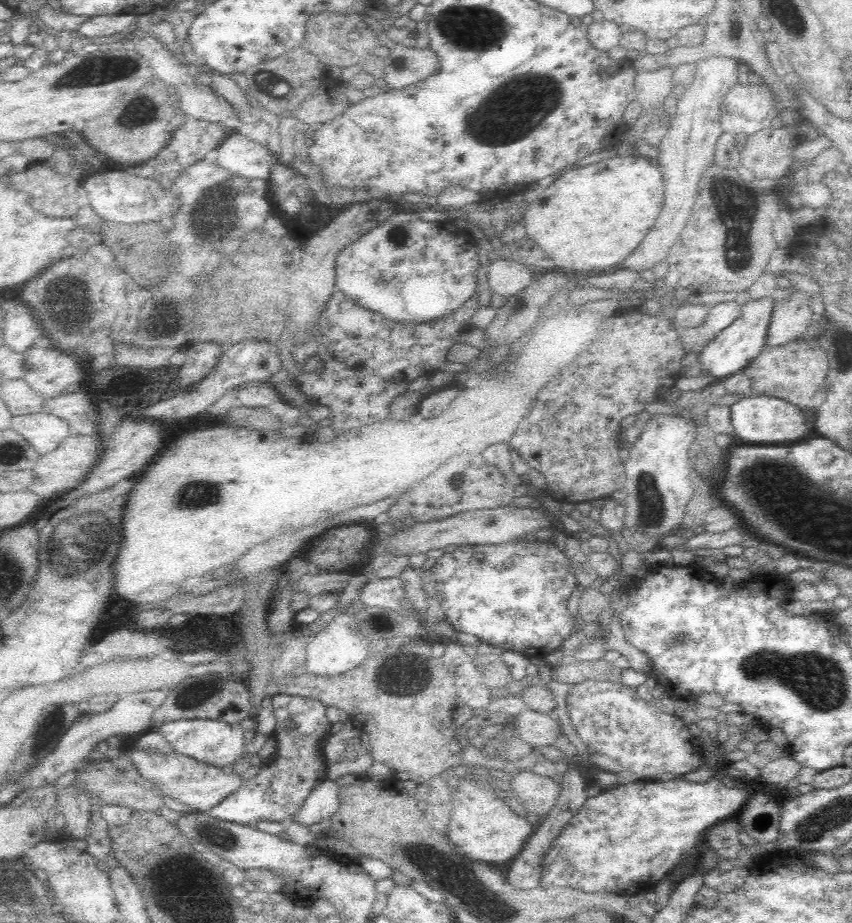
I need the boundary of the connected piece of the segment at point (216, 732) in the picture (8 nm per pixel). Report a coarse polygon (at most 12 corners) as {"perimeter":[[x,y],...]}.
{"perimeter":[[177,720],[156,728],[176,753],[228,769],[244,744],[238,723]]}

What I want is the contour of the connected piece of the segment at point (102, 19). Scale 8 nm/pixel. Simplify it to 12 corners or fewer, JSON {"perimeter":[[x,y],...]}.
{"perimeter":[[102,14],[83,22],[76,33],[102,38],[134,24],[134,14]]}

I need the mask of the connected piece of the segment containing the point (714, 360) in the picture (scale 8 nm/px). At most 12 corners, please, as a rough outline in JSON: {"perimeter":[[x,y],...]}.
{"perimeter":[[744,298],[741,316],[698,352],[722,379],[767,346],[774,300]]}

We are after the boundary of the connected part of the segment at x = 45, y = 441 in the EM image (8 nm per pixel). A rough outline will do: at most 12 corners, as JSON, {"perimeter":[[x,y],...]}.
{"perimeter":[[52,414],[14,416],[10,428],[40,454],[56,450],[68,424]]}

